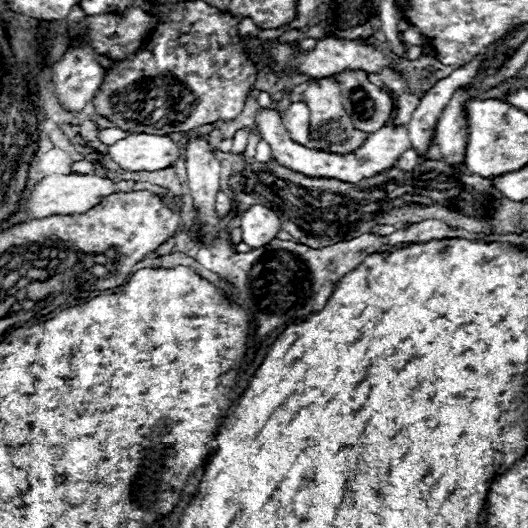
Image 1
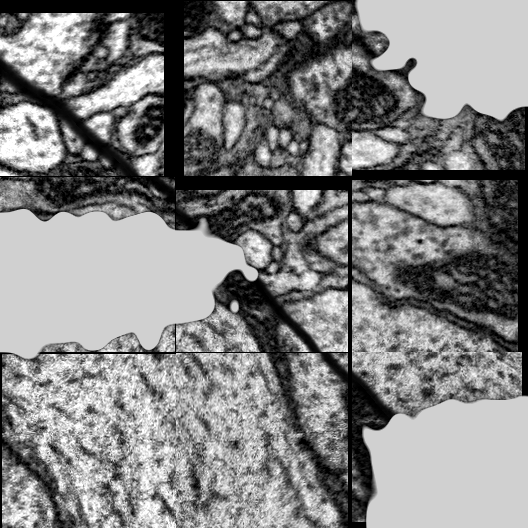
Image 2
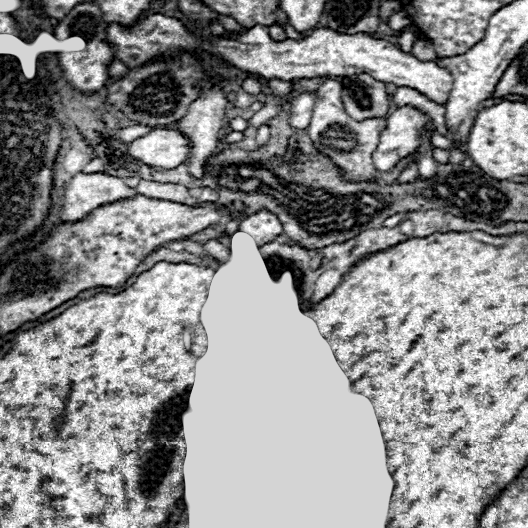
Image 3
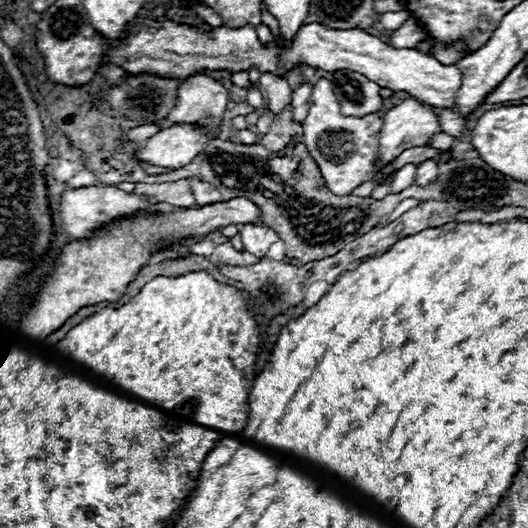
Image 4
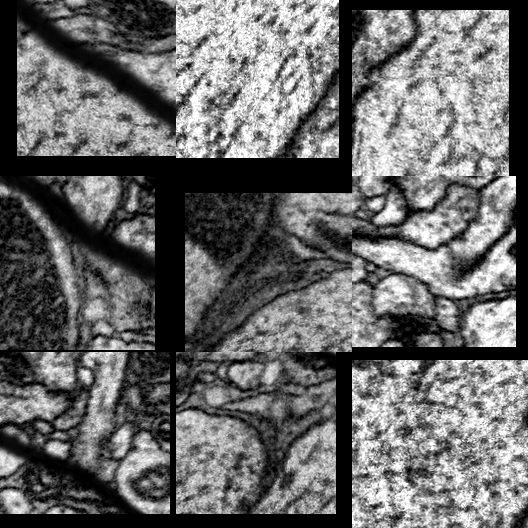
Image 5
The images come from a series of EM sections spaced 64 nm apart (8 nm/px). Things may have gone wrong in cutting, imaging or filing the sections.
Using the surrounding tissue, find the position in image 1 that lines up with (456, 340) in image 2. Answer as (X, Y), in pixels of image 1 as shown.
(49, 334)

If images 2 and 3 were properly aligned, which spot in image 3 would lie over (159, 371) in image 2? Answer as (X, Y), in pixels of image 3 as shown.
(376, 387)

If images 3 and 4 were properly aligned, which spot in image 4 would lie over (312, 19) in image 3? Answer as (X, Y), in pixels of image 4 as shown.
(301, 14)

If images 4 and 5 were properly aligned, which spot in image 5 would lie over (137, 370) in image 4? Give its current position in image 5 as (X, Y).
(324, 346)

